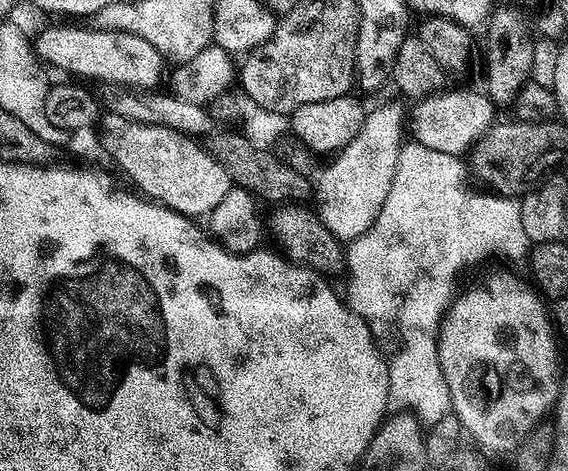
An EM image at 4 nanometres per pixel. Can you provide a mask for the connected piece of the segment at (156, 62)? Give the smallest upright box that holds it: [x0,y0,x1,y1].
[34,27,166,89]

